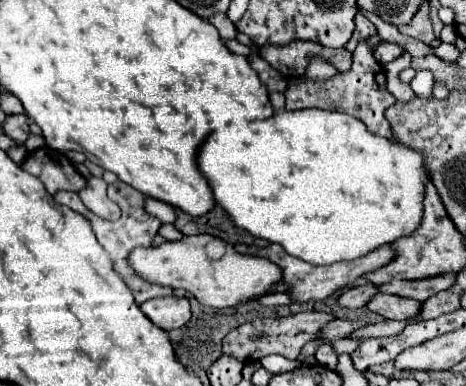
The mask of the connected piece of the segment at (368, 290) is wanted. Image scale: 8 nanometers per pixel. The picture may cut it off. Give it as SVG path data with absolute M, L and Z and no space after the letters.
M363 284L363 286L355 286L355 288L349 288L345 290L339 298L337 298L337 304L343 306L343 308L363 308L371 298L373 294L377 294L377 286L375 284Z

